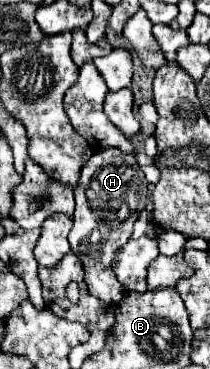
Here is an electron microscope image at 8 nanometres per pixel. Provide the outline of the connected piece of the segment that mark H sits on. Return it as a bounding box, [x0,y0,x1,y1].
[70,148,148,304]

